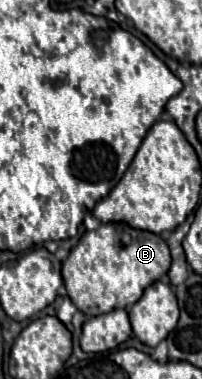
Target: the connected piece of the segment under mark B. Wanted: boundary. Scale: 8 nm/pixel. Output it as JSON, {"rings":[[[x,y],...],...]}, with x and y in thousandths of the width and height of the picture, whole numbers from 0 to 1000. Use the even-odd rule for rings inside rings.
{"rings":[[[545,586],[396,628],[307,697],[307,734],[366,807],[426,834],[495,834],[564,813],[653,807],[743,749],[832,718],[842,691],[842,660],[782,617]]]}

